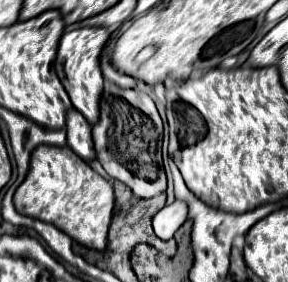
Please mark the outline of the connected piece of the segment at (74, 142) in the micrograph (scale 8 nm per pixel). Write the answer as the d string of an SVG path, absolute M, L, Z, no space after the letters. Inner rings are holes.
M69 110L67 114L67 146L85 162L91 162L95 158L93 140L91 140L91 124L77 114L77 110Z

